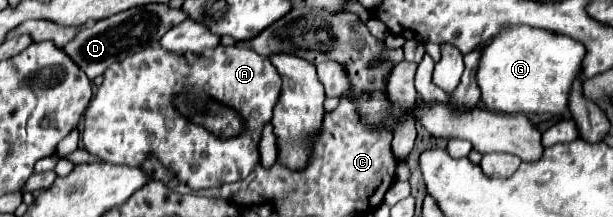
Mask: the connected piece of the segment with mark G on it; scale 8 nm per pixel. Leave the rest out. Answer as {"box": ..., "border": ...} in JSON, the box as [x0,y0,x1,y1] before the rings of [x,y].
{"box":[476,26,584,114],"border":[[[512,26],[504,28],[486,48],[480,60],[480,68],[476,74],[478,86],[482,90],[482,102],[486,108],[506,114],[566,114],[568,112],[568,94],[572,90],[574,80],[582,74],[580,62],[584,60],[584,46],[576,44],[570,36],[556,36],[556,32],[548,32],[532,26]]]}

